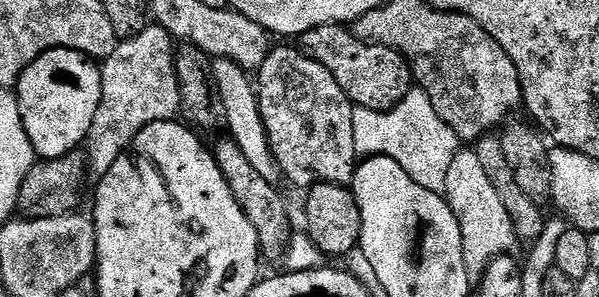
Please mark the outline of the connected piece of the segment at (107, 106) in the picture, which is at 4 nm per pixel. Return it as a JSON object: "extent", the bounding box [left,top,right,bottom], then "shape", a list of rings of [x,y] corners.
{"extent":[88,23,182,178],"shape":[[[151,23],[140,34],[123,39],[110,56],[101,65],[102,97],[100,106],[96,110],[96,118],[92,118],[92,130],[88,137],[88,155],[90,157],[90,176],[101,178],[108,174],[112,166],[116,166],[116,158],[125,154],[131,142],[150,124],[174,120],[182,110],[182,95],[176,76],[174,58],[176,55],[176,41],[168,30],[159,24]]]}

